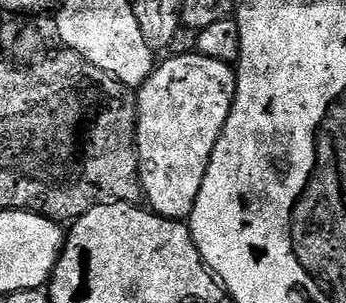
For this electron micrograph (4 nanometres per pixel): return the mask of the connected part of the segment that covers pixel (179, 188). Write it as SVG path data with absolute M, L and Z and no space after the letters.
M189 50L185 56L172 56L169 60L161 59L152 71L150 78L141 84L135 93L136 98L136 153L140 159L140 191L147 207L157 216L167 220L187 221L194 210L194 202L198 202L198 190L202 190L202 182L206 178L206 170L210 166L210 158L214 154L214 146L226 126L226 118L230 118L232 103L236 97L236 74L233 65L218 62L215 58L206 58L195 50Z

